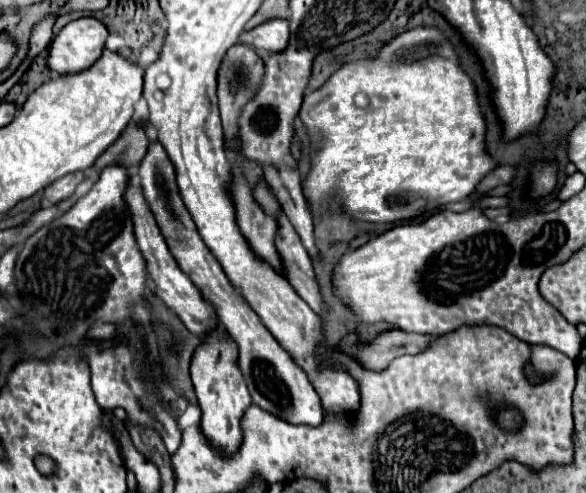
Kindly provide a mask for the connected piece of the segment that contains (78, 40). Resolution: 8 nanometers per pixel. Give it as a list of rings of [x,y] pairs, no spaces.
[[[82,17],[68,23],[50,47],[48,65],[60,75],[80,73],[96,63],[102,55],[108,29],[100,19]]]

